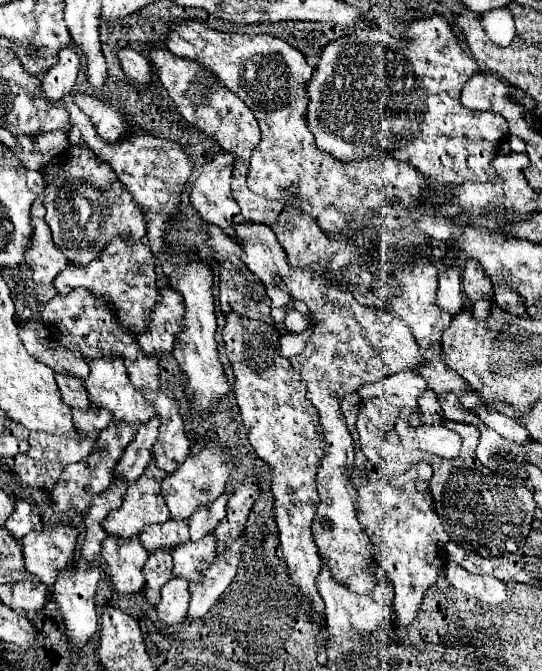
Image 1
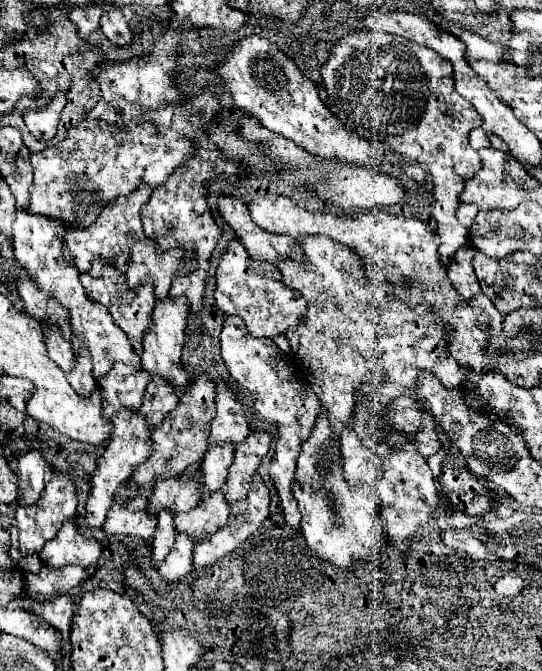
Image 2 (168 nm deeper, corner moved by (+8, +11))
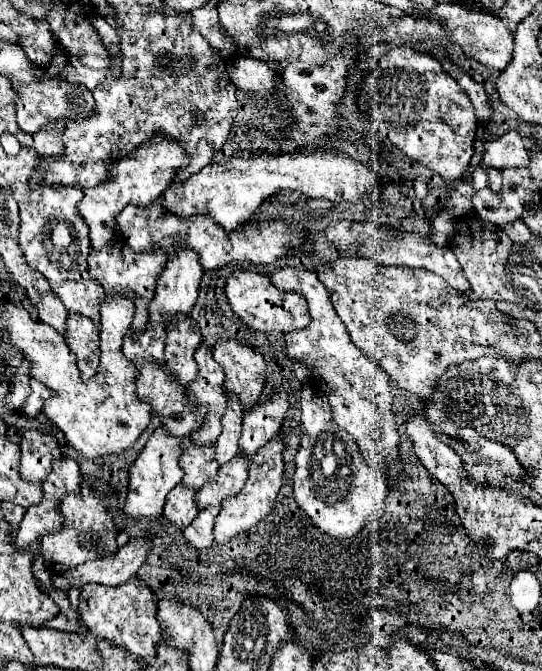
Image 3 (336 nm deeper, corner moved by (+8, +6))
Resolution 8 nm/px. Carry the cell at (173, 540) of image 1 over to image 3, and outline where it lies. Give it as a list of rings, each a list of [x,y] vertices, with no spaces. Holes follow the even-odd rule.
[[[192,446],[192,450],[184,450],[180,458],[180,468],[184,470],[184,478],[180,486],[200,490],[218,472],[218,462],[214,458],[214,446],[206,446],[206,448]]]

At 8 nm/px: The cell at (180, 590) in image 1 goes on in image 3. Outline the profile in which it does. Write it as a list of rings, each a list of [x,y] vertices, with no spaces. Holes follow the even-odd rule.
[[[210,506],[208,510],[202,510],[192,524],[184,530],[184,540],[188,540],[188,546],[194,550],[206,550],[212,546],[212,528],[214,528],[214,520],[216,514],[220,512],[220,508]]]

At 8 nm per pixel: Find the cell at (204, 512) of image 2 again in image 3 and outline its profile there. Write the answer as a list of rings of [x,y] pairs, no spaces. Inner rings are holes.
[[[240,456],[232,458],[228,466],[222,466],[218,470],[212,482],[204,484],[204,488],[196,492],[198,510],[206,510],[208,506],[222,506],[226,498],[236,496],[238,490],[244,488],[246,476],[248,476],[248,460]]]

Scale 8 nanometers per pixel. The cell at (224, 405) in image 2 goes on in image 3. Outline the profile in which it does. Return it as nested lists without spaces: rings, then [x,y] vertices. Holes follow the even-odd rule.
[[[222,340],[216,344],[214,360],[222,366],[226,382],[224,390],[238,398],[244,410],[250,410],[258,404],[264,388],[266,364],[262,354],[254,352],[232,340]]]

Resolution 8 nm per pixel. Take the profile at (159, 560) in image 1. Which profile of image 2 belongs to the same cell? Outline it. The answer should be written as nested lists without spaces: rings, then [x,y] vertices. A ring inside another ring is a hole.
[[[158,513],[158,527],[154,531],[154,563],[156,567],[162,565],[164,557],[174,545],[176,537],[176,525],[172,513]]]

